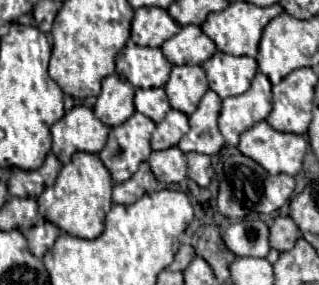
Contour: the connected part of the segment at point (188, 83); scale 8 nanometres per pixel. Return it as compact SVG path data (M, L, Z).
M174 66L164 90L172 108L192 114L208 90L208 80L202 66Z

